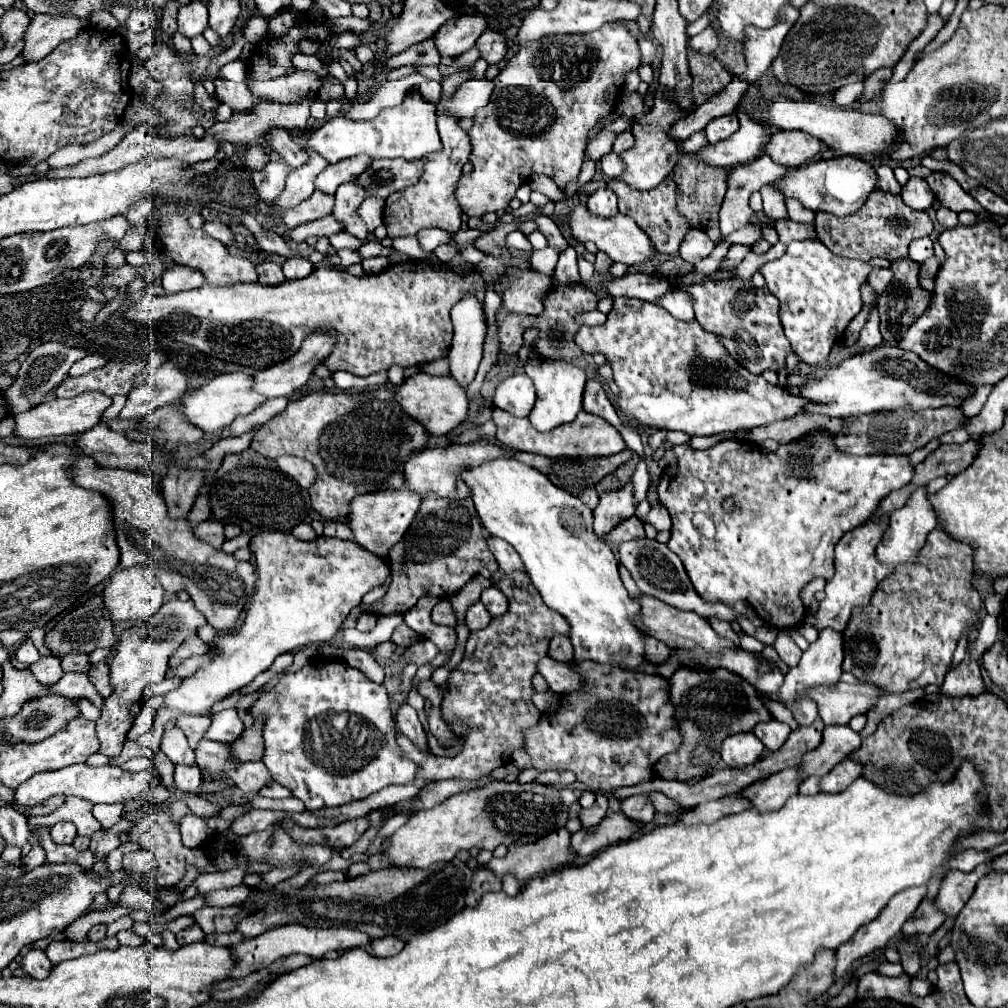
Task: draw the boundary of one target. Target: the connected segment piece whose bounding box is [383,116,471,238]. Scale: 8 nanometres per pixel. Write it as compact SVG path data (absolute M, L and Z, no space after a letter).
M439 116L437 128L439 128L443 148L435 152L433 156L425 158L425 172L419 184L409 186L401 192L395 192L385 202L383 224L391 238L415 236L419 230L425 230L425 228L441 228L447 232L457 232L461 228L463 212L461 212L461 206L457 204L455 188L457 188L457 180L461 178L461 168L469 160L471 144L469 144L467 132L463 132L457 120L451 116Z

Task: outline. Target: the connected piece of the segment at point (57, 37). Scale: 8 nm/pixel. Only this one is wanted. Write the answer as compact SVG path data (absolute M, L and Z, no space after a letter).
M31 16L31 24L25 32L25 46L21 56L25 62L41 60L45 54L49 54L57 44L65 42L67 38L73 38L87 20L77 20L73 16Z

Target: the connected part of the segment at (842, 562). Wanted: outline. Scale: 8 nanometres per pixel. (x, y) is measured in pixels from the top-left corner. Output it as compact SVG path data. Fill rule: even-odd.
M881 520L879 524L867 522L867 524L847 532L839 540L839 544L835 546L835 576L827 582L825 600L819 604L819 610L813 614L817 630L833 628L837 632L843 632L847 626L847 620L851 616L851 610L863 608L865 604L869 604L877 584L893 572L891 566L883 566L883 564L879 566L879 562L875 560L875 546L879 544L887 526L889 526L889 520Z

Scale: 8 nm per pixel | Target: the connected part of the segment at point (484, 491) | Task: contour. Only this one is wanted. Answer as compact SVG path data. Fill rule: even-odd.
M501 458L481 464L477 468L465 470L463 480L471 488L471 498L475 502L477 514L491 536L507 540L521 556L533 586L539 590L543 602L565 616L571 630L571 642L575 648L575 660L593 660L621 670L639 670L649 664L645 660L645 640L647 634L637 630L635 618L641 618L641 606L627 594L619 578L619 562L611 548L593 530L593 512L581 504L581 500L561 488L557 488L547 476L535 468L515 460Z

